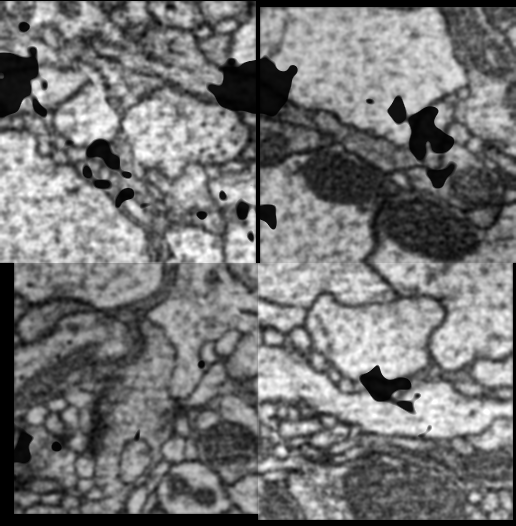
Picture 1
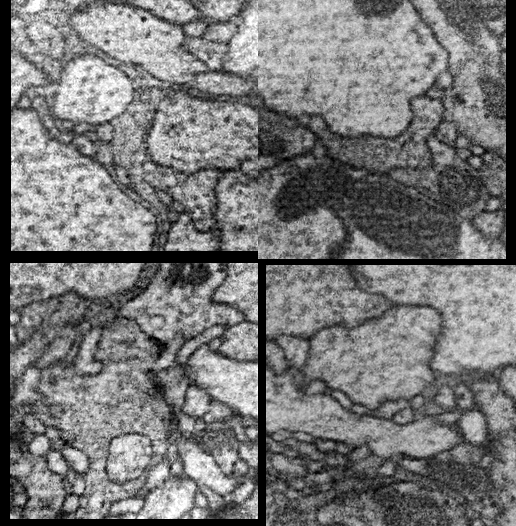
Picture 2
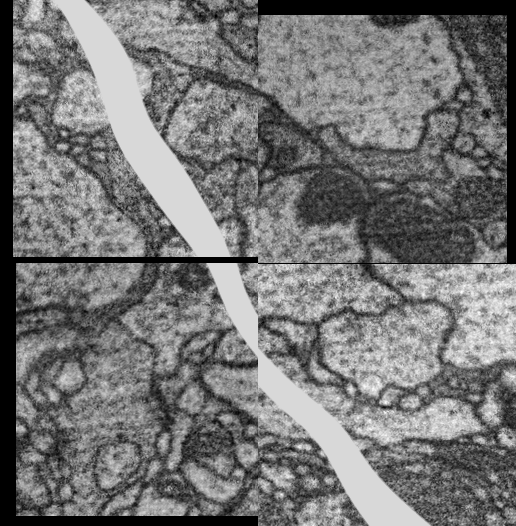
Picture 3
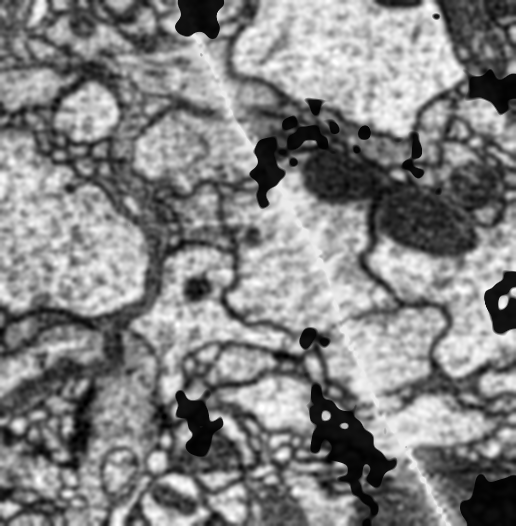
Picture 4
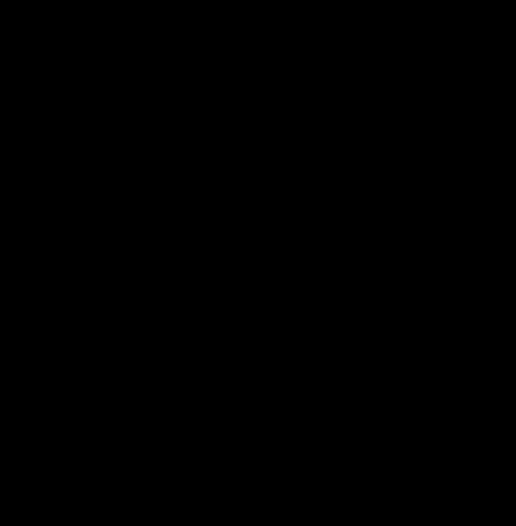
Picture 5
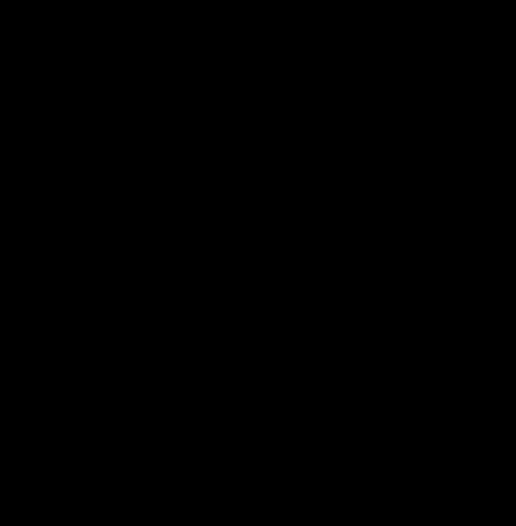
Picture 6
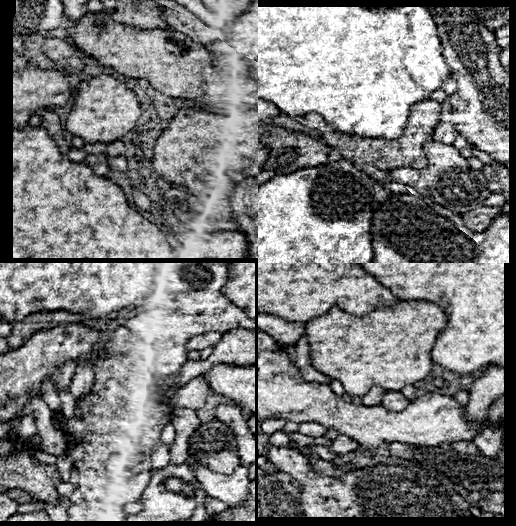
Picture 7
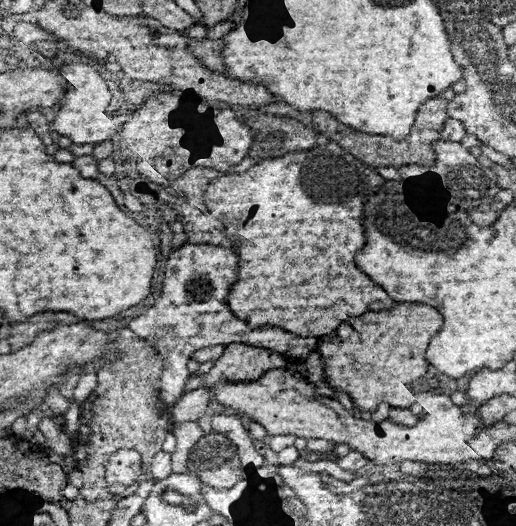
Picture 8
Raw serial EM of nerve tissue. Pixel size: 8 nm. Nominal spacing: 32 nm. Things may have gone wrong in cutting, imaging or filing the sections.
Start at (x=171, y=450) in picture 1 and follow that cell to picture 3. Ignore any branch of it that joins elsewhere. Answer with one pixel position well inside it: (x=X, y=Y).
(x=155, y=466)

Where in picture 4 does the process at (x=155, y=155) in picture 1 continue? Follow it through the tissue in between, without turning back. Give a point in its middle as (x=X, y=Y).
(x=181, y=150)

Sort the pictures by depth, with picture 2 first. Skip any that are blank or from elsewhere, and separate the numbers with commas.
2, 3, 7, 8, 4, 1

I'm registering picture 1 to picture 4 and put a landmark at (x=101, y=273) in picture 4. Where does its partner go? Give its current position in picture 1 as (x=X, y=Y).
(x=118, y=263)

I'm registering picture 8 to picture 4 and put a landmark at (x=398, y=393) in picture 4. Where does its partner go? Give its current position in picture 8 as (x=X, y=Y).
(x=411, y=409)

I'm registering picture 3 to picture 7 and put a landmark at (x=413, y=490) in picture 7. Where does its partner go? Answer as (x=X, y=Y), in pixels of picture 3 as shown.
(x=435, y=484)

